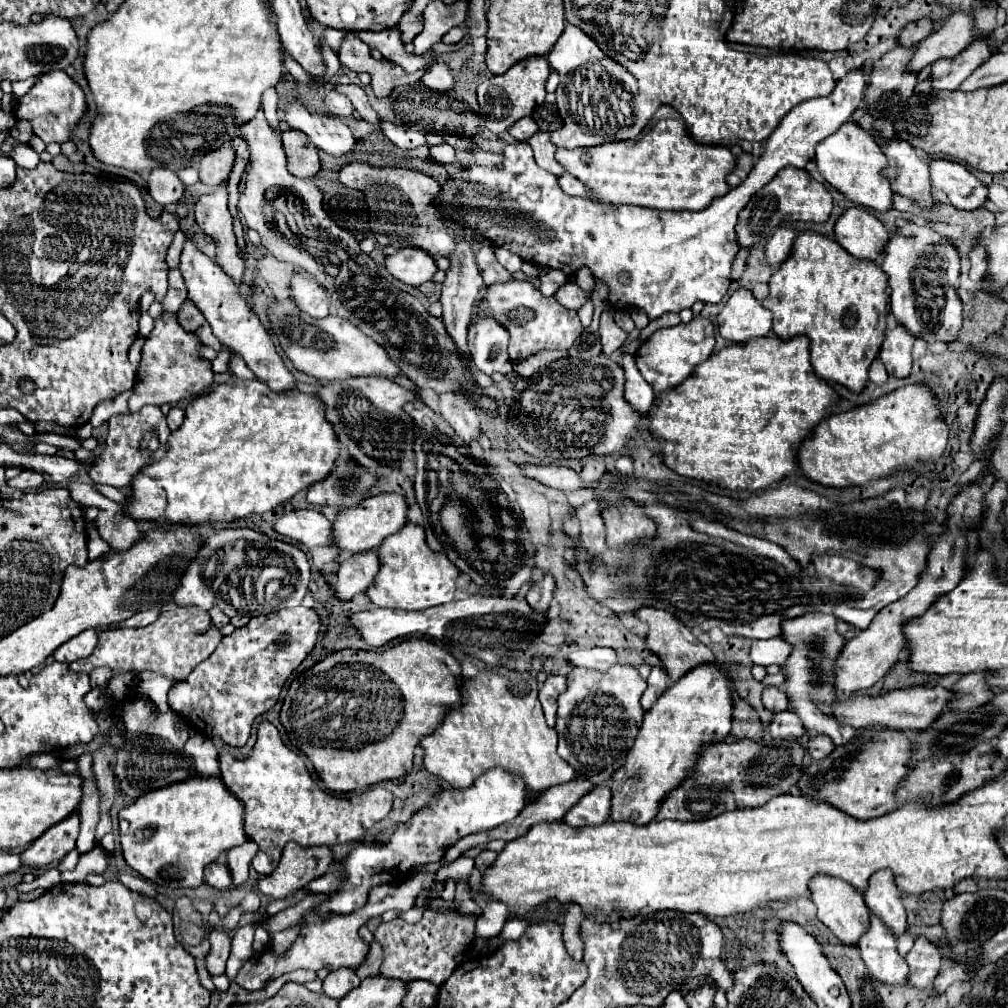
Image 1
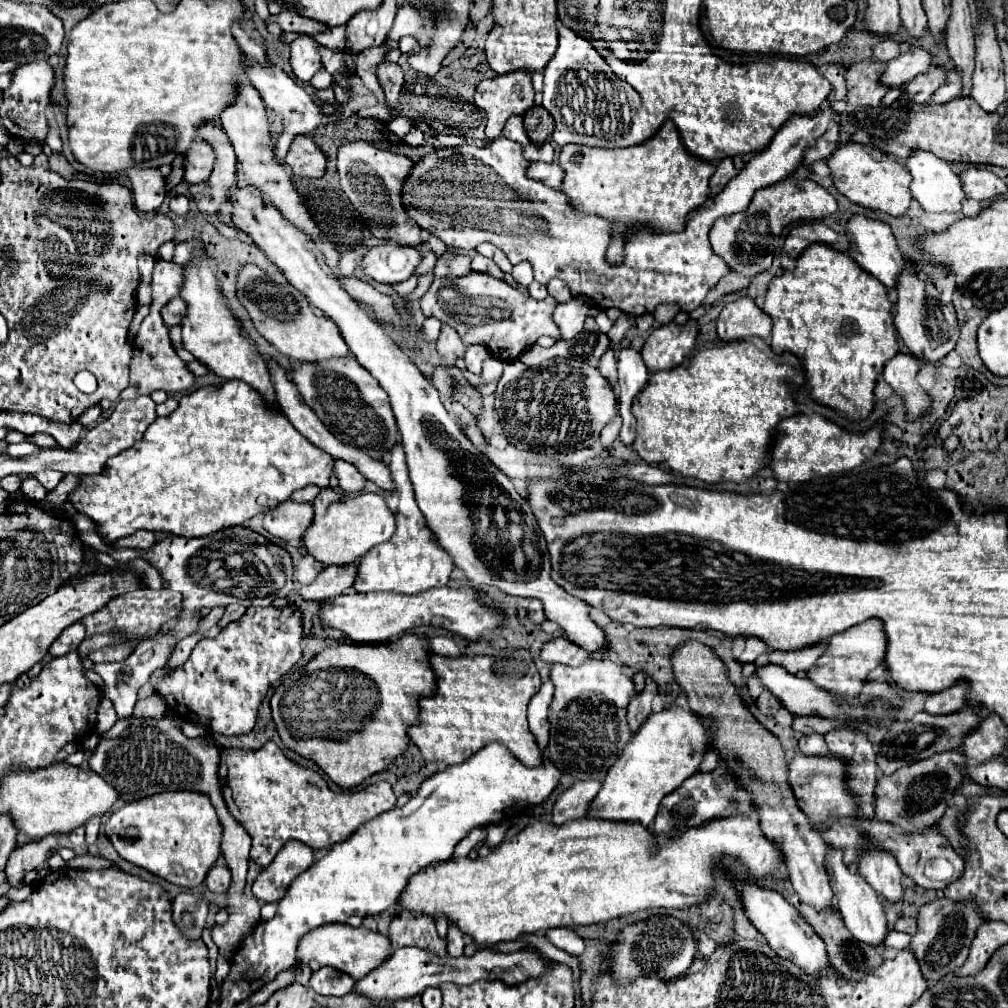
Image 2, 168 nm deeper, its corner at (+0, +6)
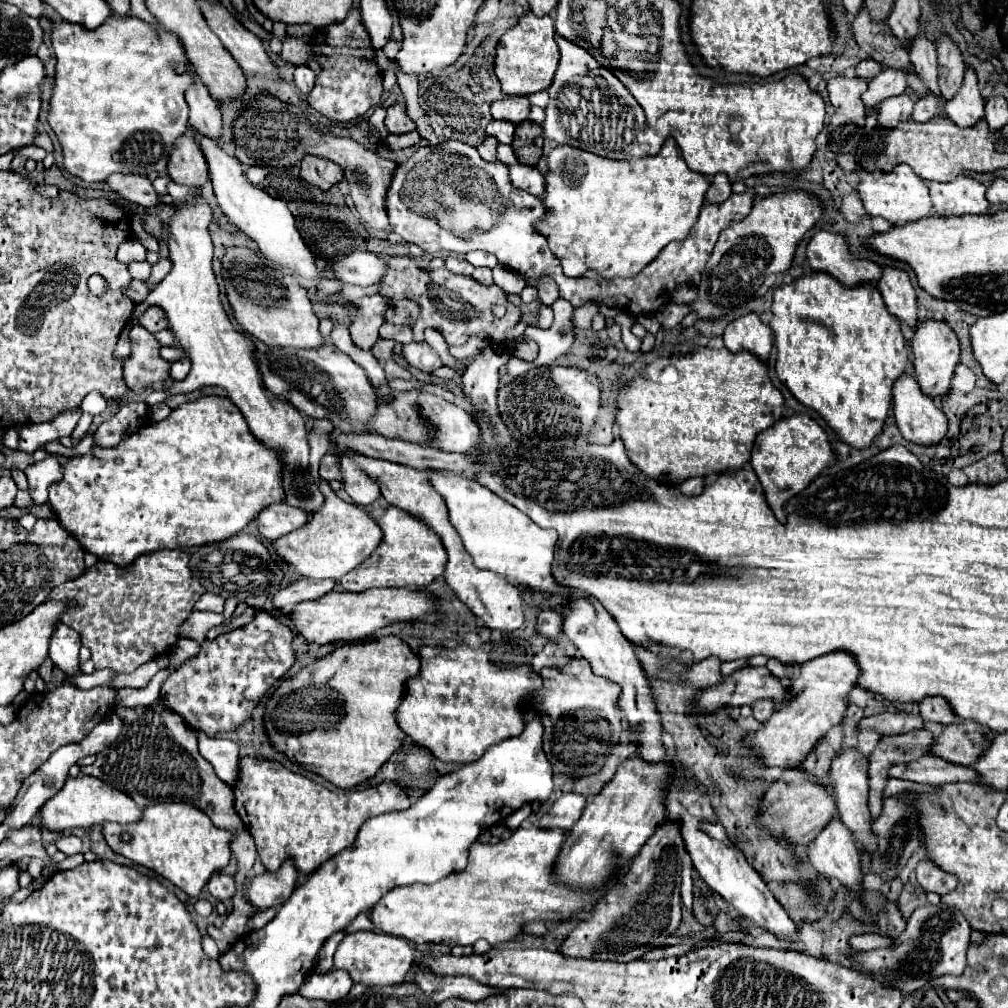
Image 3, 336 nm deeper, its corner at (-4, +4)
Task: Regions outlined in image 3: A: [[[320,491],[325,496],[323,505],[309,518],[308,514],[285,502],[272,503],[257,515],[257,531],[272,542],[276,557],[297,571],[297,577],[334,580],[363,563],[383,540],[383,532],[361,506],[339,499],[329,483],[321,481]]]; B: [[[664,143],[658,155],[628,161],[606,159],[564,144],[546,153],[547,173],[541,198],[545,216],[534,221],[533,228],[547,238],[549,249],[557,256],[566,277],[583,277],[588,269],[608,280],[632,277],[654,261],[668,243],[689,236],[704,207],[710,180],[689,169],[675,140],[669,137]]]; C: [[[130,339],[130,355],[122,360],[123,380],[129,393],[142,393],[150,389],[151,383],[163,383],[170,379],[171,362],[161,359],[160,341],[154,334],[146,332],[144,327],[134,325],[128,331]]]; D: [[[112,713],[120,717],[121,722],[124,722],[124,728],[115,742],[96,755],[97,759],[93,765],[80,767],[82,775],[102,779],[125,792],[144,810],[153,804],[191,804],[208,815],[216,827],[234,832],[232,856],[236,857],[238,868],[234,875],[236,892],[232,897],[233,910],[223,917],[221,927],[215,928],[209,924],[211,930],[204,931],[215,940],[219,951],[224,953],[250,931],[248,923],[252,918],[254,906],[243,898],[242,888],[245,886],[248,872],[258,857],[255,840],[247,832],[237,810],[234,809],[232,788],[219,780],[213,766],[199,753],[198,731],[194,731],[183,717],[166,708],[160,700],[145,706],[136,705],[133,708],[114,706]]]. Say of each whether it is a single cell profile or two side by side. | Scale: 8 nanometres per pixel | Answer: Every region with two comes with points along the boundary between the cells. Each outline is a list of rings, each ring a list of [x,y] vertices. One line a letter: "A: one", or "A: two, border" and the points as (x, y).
A: two, border (310, 518), (305, 524), (276, 538), (272, 542)
B: one
C: one
D: one

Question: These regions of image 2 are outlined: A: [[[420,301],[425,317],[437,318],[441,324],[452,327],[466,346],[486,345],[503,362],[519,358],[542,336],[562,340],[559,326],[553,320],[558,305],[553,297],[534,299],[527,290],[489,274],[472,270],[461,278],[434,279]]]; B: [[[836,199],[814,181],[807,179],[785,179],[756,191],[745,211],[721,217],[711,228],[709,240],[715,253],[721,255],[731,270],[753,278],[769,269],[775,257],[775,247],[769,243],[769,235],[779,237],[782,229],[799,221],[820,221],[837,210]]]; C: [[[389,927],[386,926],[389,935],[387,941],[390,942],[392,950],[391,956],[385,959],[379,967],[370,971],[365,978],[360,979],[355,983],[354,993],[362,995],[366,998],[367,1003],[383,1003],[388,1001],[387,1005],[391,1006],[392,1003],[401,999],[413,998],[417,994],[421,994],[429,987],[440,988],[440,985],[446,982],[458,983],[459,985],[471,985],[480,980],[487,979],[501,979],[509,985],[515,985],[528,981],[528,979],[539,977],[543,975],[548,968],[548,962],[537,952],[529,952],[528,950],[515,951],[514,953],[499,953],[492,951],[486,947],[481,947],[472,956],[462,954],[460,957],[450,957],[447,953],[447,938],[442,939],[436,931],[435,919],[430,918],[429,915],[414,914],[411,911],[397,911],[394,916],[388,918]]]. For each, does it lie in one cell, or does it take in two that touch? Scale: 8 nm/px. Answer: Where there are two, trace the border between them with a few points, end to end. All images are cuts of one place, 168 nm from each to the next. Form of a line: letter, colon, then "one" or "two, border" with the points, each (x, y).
A: one
B: one
C: two, border (392, 952), (405, 946), (417, 946), (434, 954), (446, 954)

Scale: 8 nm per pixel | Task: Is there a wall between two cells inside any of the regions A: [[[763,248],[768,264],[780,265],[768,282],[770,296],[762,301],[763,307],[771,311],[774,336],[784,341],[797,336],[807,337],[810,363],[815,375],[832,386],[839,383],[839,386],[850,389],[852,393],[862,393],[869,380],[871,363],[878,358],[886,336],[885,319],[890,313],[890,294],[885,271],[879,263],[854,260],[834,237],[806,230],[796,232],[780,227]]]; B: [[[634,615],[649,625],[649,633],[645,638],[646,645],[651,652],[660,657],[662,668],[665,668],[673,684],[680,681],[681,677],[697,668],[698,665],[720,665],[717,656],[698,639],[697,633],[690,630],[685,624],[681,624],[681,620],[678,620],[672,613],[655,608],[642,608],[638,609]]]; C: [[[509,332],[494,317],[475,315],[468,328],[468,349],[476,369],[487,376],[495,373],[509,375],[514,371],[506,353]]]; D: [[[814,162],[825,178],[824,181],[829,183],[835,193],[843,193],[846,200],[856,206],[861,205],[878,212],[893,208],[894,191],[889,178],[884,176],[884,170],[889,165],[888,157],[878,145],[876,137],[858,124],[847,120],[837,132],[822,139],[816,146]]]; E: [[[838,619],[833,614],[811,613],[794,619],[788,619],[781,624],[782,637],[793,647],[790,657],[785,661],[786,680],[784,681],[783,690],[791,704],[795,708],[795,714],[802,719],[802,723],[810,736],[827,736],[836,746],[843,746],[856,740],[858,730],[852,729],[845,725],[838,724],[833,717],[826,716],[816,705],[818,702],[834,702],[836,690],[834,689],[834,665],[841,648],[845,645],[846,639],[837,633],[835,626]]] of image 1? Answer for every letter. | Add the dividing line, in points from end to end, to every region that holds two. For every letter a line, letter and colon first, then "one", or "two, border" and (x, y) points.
A: two, border (798, 232), (794, 238), (790, 254), (780, 265)
B: one
C: one
D: one
E: one

